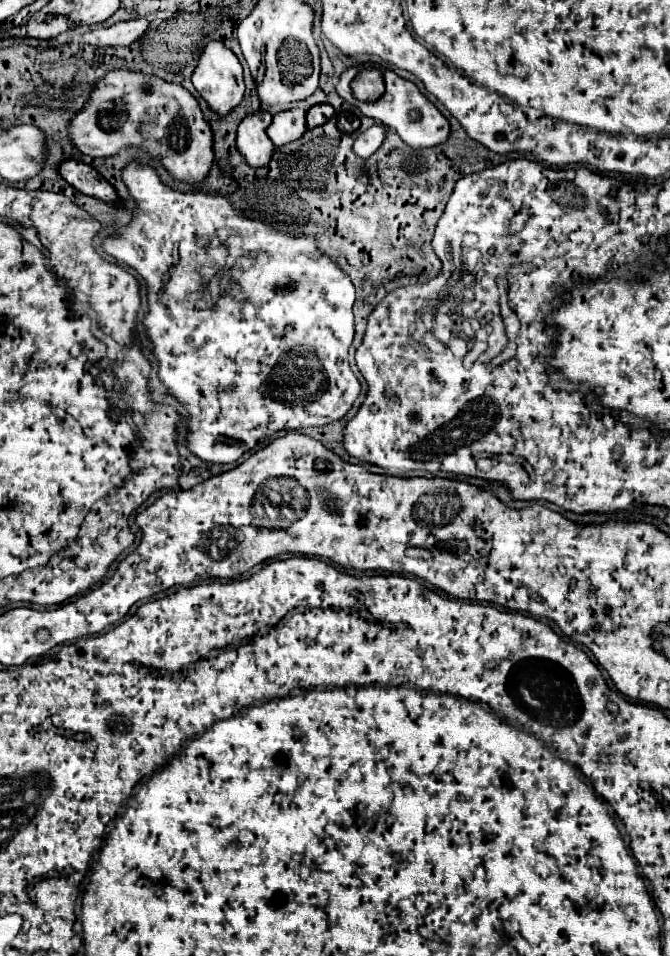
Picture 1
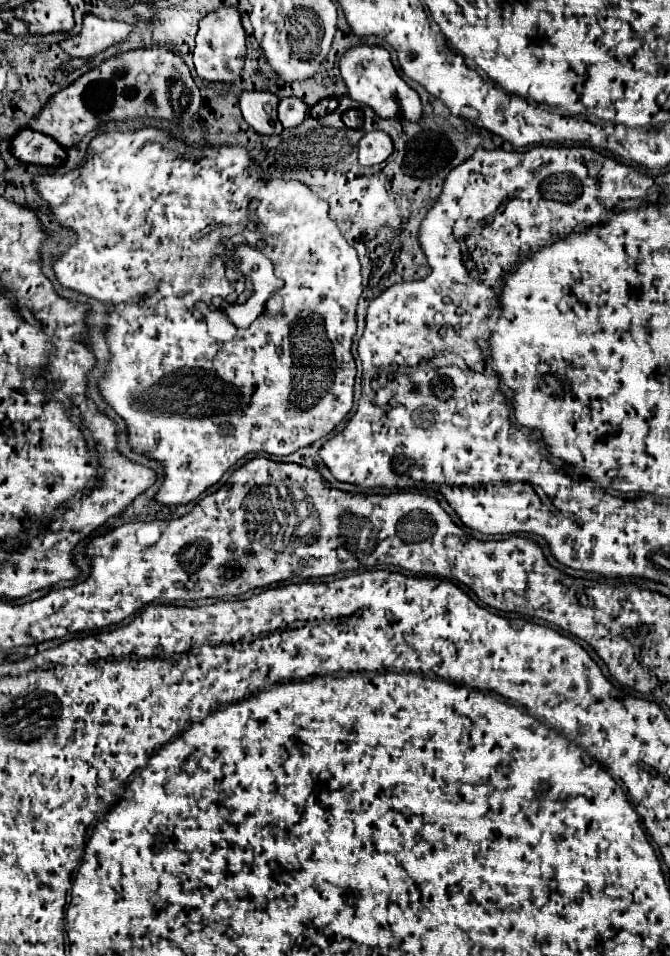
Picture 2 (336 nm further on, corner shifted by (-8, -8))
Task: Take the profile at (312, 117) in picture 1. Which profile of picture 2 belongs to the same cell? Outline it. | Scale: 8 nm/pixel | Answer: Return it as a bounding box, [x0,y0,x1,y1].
[310,97,336,117]

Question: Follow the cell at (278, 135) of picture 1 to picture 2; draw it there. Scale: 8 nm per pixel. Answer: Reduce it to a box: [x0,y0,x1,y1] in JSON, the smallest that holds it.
[278,97,306,129]

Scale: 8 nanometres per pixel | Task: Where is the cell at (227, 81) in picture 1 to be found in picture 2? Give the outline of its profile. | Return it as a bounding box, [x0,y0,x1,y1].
[194,7,246,81]

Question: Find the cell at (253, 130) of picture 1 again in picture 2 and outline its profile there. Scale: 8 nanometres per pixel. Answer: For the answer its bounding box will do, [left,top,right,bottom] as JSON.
[238,91,282,135]

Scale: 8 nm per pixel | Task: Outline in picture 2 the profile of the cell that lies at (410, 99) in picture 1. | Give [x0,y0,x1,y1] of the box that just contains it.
[340,45,422,119]

